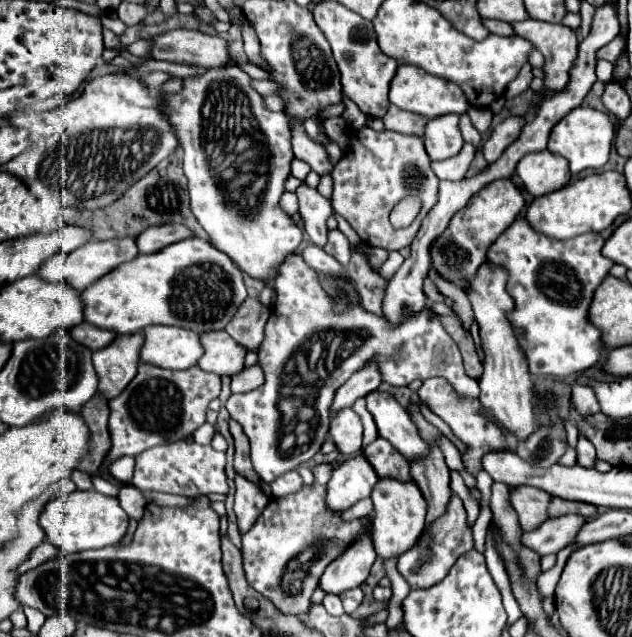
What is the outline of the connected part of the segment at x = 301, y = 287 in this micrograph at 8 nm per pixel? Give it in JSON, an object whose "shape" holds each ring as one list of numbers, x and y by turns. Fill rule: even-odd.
{"shape":[[299,253,281,265,281,273,275,281,277,303,271,309,265,341,259,351,265,385,249,395,231,395,227,401,231,419,235,419,249,437,253,469,265,483,297,469,321,449,333,417,331,403,335,391,365,359,373,359,373,355,381,359,381,371,385,371,383,381,389,385,409,385,413,379,425,381,443,377,457,395,479,397,479,385,465,373,459,347,429,307,425,307,417,319,409,319,405,327,397,329,389,327,385,319,367,313,361,305,349,307,345,315,335,315,331,311,333,299,325,295,317,279,319,273,311,269],[283,399,293,401,285,417,279,413]]}

